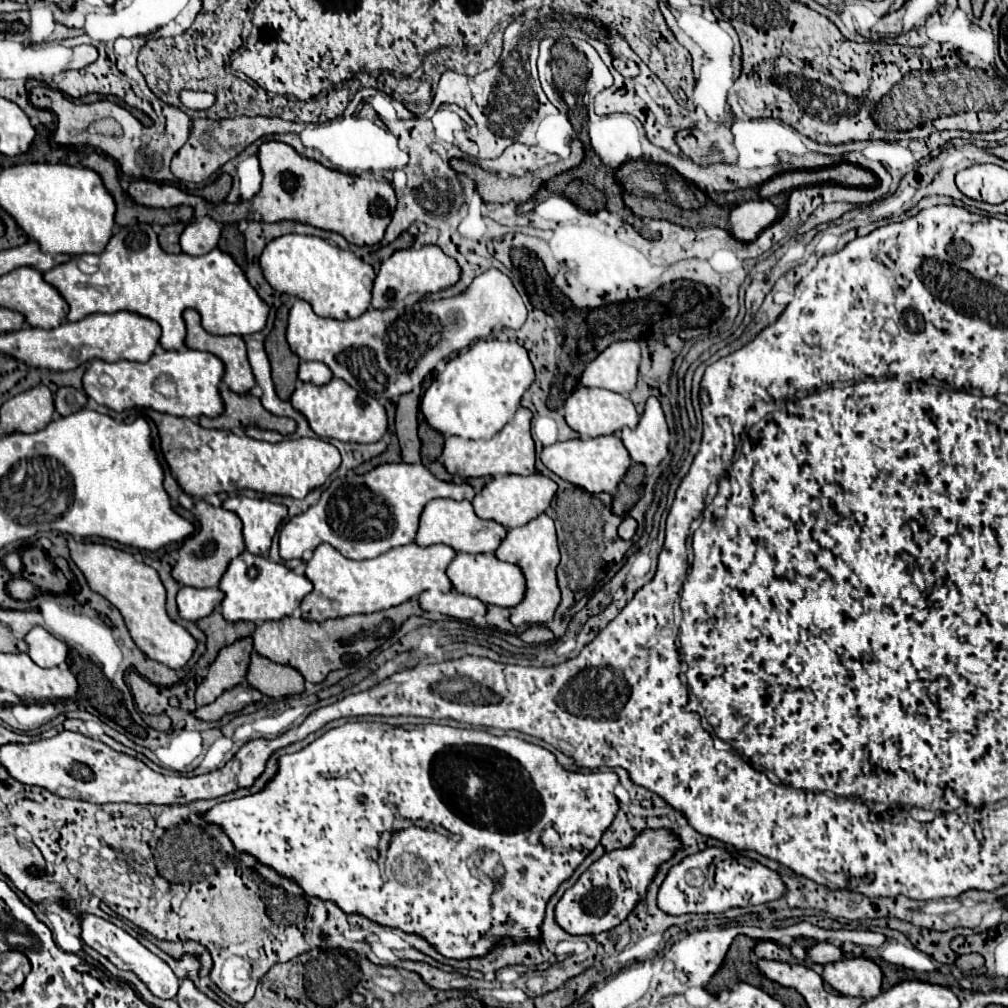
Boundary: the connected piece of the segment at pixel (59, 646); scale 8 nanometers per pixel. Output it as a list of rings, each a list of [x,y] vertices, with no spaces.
[[[33,627],[25,637],[27,643],[27,655],[39,665],[39,667],[57,667],[67,659],[67,645],[59,639],[55,639],[49,631],[43,627]]]

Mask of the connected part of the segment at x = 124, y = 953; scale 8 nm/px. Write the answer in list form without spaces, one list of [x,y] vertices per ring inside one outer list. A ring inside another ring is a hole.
[[[83,915],[81,917],[81,927],[83,927],[83,933],[81,933],[83,941],[89,947],[93,947],[95,951],[99,951],[103,957],[107,957],[117,969],[129,969],[129,971],[133,971],[149,987],[149,991],[155,997],[159,997],[159,999],[175,999],[181,981],[177,979],[177,975],[171,971],[171,967],[163,959],[159,959],[157,955],[153,955],[133,935],[129,935],[121,927],[109,923],[109,921],[101,919],[101,917],[95,917],[95,915]]]

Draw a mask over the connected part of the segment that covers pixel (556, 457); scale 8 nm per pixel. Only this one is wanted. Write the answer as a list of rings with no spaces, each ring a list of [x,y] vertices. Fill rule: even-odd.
[[[603,435],[595,439],[571,439],[565,443],[553,443],[549,447],[543,447],[541,451],[543,465],[559,475],[563,481],[573,483],[589,493],[609,493],[613,495],[619,481],[627,473],[631,459],[627,455],[627,449],[623,447],[623,441],[615,435]]]

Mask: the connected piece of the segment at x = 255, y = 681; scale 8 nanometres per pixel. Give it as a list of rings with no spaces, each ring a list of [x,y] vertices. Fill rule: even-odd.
[[[255,651],[251,653],[251,663],[249,663],[245,681],[253,689],[273,699],[297,695],[303,691],[303,683],[305,683],[303,677],[293,667],[271,663],[269,659],[261,657]]]

